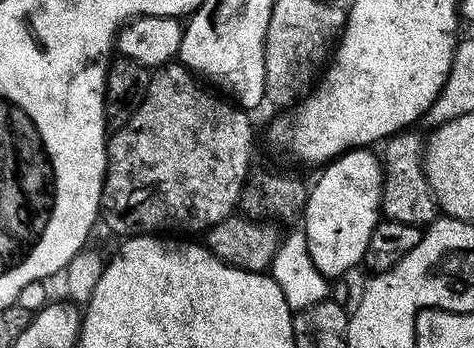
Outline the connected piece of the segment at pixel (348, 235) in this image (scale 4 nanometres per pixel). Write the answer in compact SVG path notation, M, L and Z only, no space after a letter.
M369 150L345 152L320 169L321 177L309 188L309 200L303 213L303 231L311 262L326 278L341 276L360 265L367 242L377 229L381 210L383 164Z

